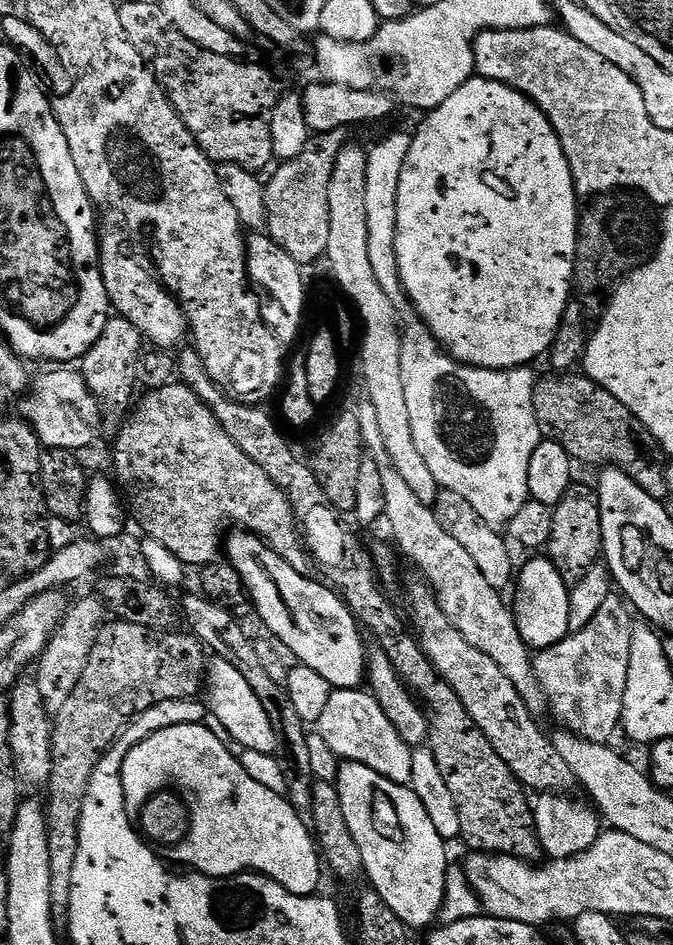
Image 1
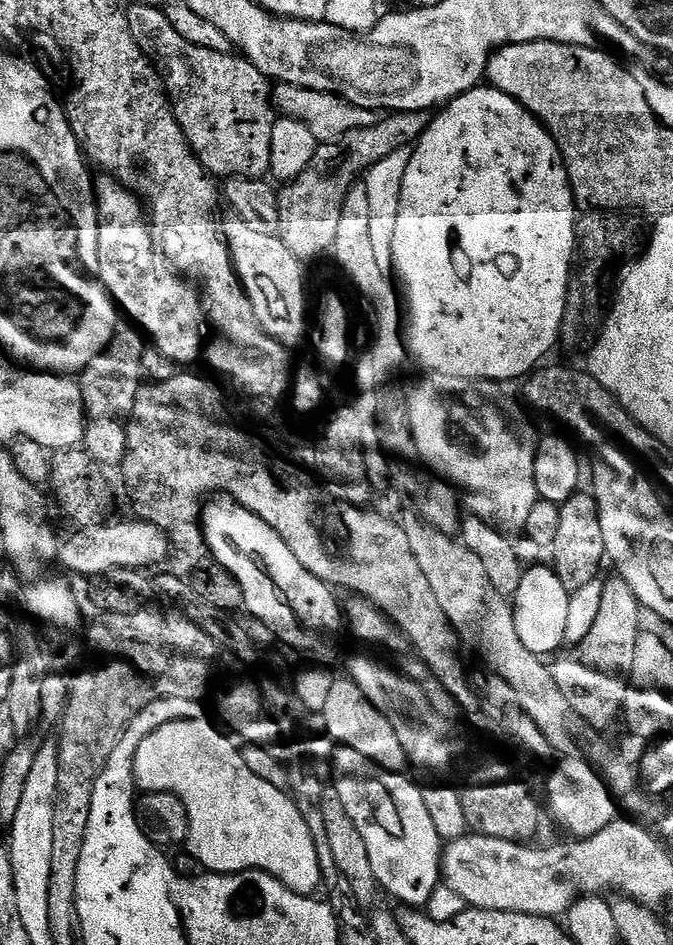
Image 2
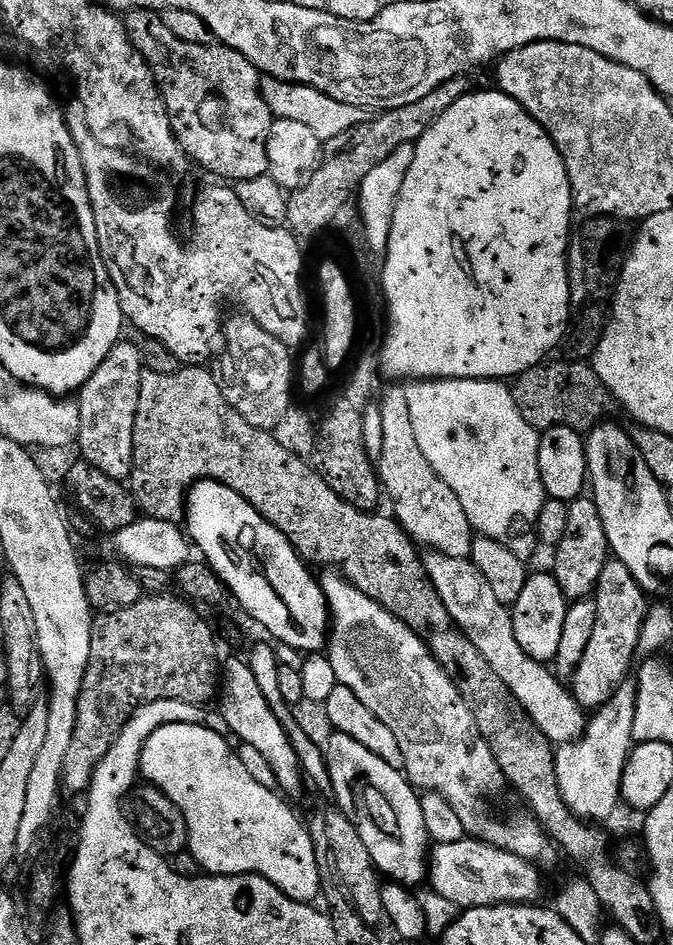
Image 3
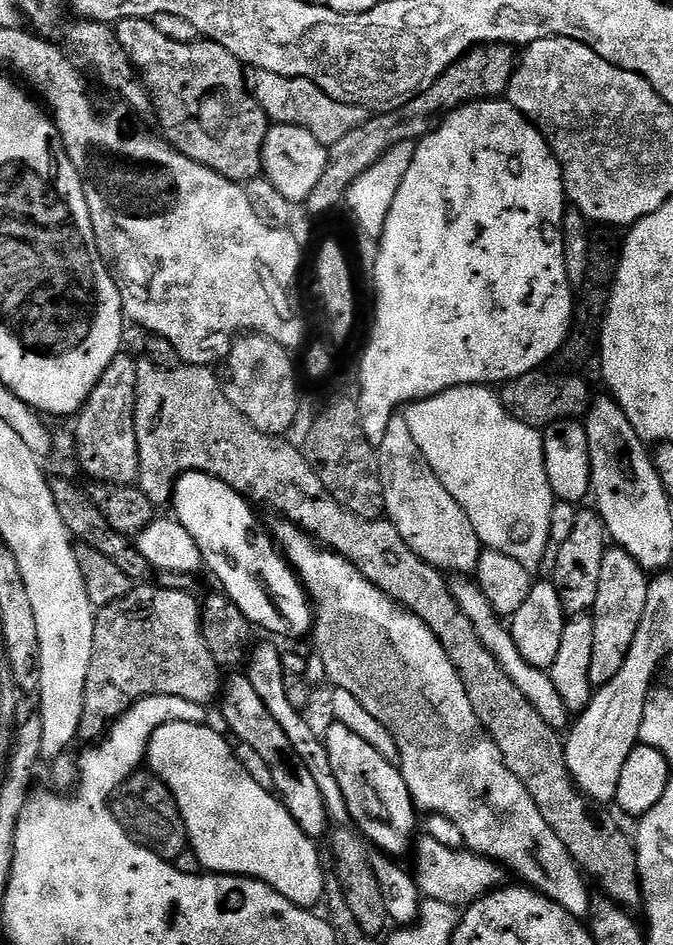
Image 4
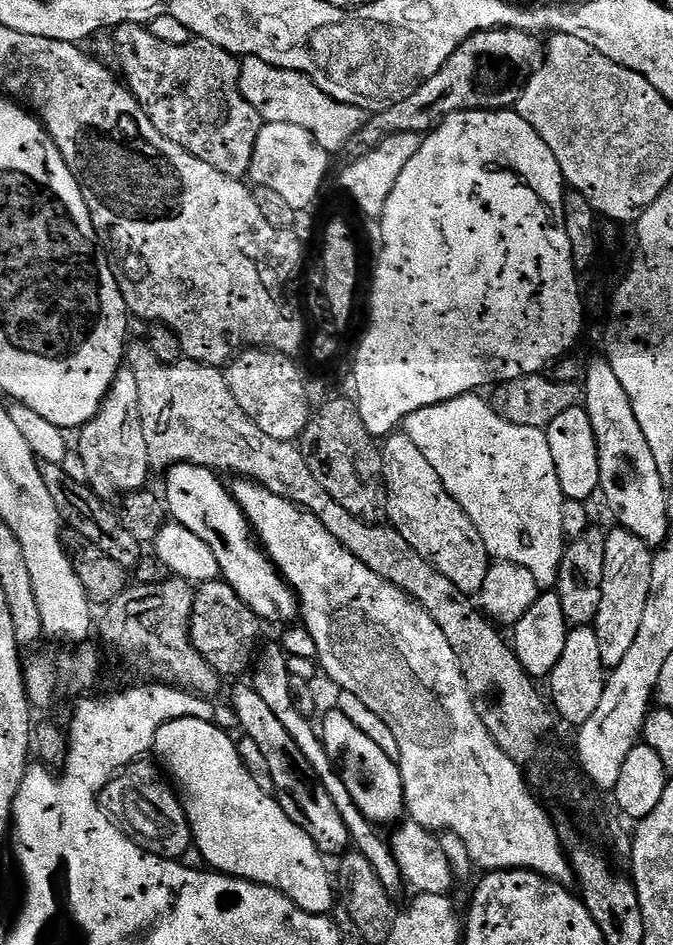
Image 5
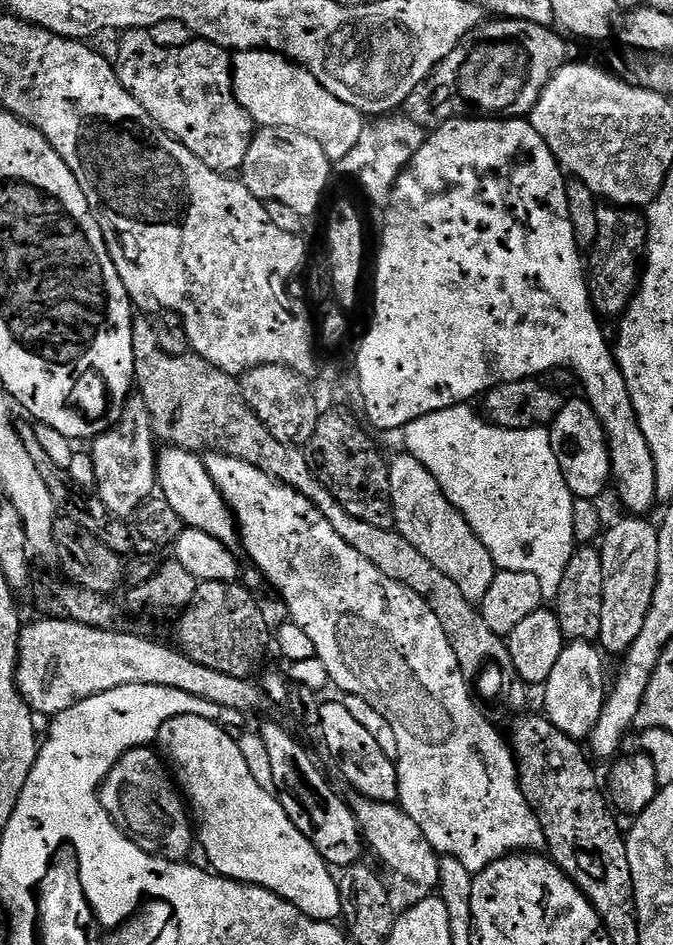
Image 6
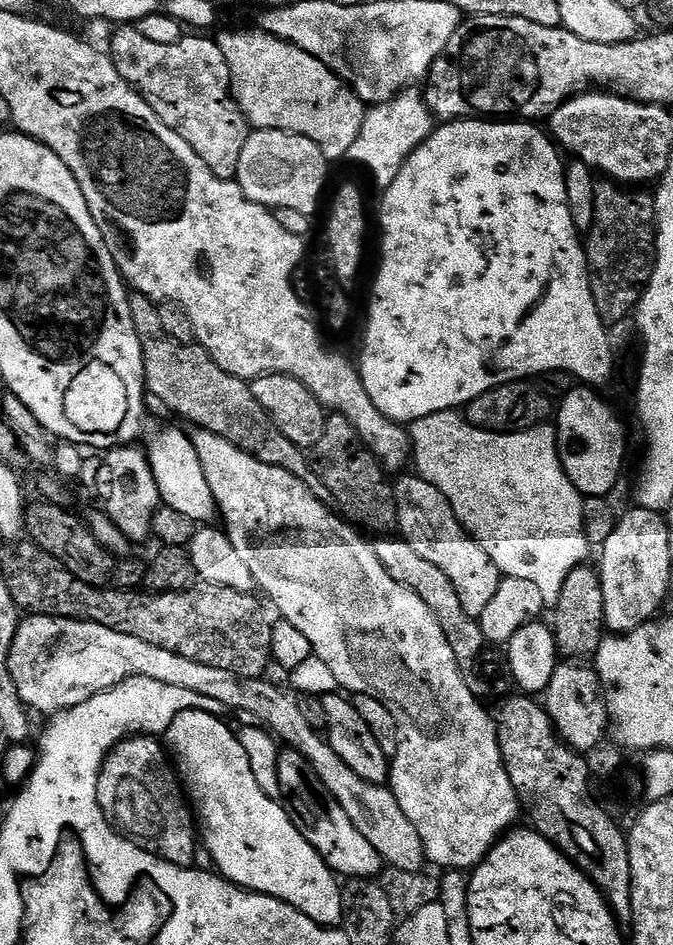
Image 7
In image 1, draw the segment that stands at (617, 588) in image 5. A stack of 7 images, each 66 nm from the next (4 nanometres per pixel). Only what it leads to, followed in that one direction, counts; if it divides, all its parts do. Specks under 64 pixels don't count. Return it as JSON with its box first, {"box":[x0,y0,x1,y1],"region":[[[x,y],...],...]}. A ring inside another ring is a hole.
{"box":[534,595,634,744],"region":[[[623,595],[608,596],[586,627],[565,636],[554,646],[539,649],[534,656],[536,677],[544,687],[550,712],[552,708],[567,731],[595,744],[608,744],[621,727],[626,674],[630,674],[630,638],[634,623],[631,615]]]}

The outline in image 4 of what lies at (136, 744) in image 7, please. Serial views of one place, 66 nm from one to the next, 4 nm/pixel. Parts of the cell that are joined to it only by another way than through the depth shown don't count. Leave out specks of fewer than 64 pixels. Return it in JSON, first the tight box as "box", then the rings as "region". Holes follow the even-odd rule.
{"box":[110,770,189,862],"region":[[[137,770],[129,776],[118,795],[110,804],[112,814],[120,825],[128,831],[132,839],[137,840],[143,848],[149,848],[169,862],[179,861],[183,852],[189,851],[188,831],[172,792],[151,771]]]}

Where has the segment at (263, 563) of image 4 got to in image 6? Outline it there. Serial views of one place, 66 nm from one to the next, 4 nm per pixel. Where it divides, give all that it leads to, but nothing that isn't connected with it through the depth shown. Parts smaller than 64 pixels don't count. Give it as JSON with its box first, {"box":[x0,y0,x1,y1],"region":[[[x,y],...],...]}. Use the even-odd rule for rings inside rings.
{"box":[156,447,237,549],"region":[[[165,447],[156,457],[156,478],[162,499],[174,506],[174,514],[182,518],[184,525],[202,530],[202,534],[210,534],[210,538],[218,538],[218,542],[228,549],[237,547],[236,518],[228,509],[228,503],[222,498],[218,486],[214,486],[203,459],[197,453],[187,452],[185,448]]]}

